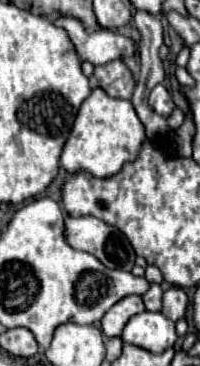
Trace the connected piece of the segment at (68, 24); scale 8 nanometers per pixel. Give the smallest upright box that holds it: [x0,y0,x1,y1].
[52,17,136,65]

